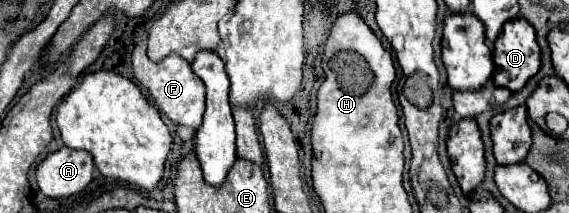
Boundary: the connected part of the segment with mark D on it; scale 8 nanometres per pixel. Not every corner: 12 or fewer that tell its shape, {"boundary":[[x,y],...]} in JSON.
{"boundary":[[517,19],[493,49],[493,83],[517,93],[541,69],[535,29]]}

